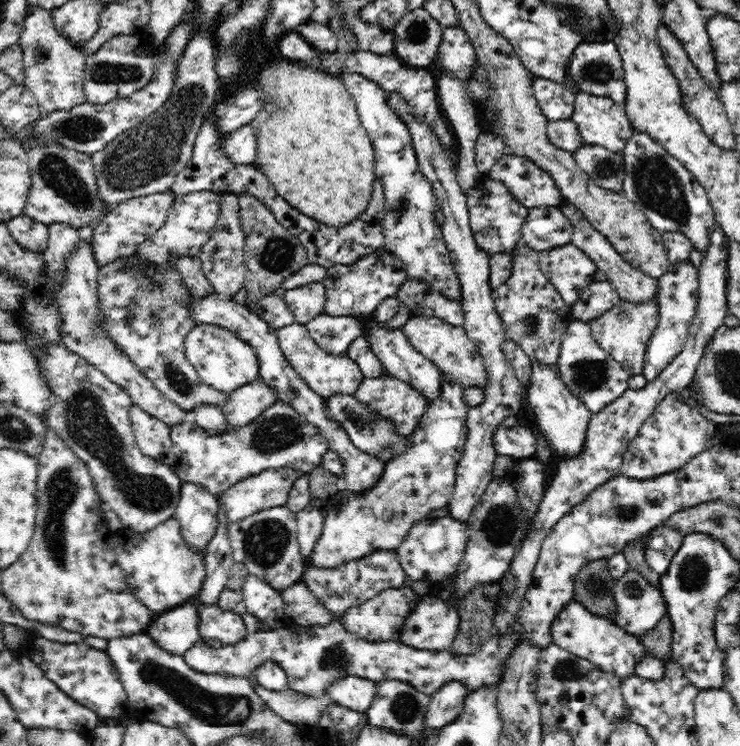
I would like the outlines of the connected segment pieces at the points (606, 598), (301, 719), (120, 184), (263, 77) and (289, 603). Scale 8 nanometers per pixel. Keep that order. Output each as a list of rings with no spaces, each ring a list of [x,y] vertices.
[[[592,559],[584,563],[576,573],[574,601],[582,603],[597,616],[614,620],[614,589],[619,580],[608,569],[611,560]]]
[[[253,684],[253,688],[263,698],[265,704],[284,717],[284,720],[290,721],[292,724],[301,724],[307,729],[318,725],[325,708],[334,704],[326,693],[308,697],[292,690],[264,689],[258,684]]]
[[[198,32],[180,62],[178,78],[166,102],[134,128],[121,132],[106,148],[91,155],[100,201],[106,209],[139,196],[169,191],[176,176],[191,160],[200,126],[212,114],[216,92],[220,90],[216,73],[214,42],[207,32]]]
[[[280,56],[272,60],[271,64],[266,65],[257,74],[255,81],[256,84],[253,88],[259,88],[261,94],[263,94],[261,108],[250,123],[254,128],[258,140],[255,166],[271,181],[272,187],[284,200],[288,201],[289,204],[299,210],[299,212],[307,214],[307,216],[315,218],[315,220],[319,220],[321,224],[339,227],[340,225],[350,224],[350,222],[356,220],[356,217],[360,216],[360,213],[365,212],[365,208],[368,208],[369,205],[373,184],[376,180],[375,153],[371,138],[359,119],[356,101],[347,91],[341,77],[330,75],[330,73],[326,71],[318,71],[318,69],[310,67],[310,65],[306,63],[298,63],[296,60],[290,60],[284,56]]]
[[[302,580],[279,593],[284,599],[287,617],[294,620],[300,627],[324,627],[334,619],[332,613]]]

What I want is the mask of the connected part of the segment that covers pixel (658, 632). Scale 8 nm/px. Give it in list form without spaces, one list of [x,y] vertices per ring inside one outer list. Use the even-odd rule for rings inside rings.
[[[665,616],[650,632],[636,638],[649,650],[650,655],[658,658],[667,666],[672,662],[676,662],[672,649],[672,632],[673,622],[669,620],[669,616]]]

